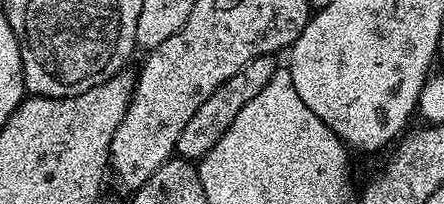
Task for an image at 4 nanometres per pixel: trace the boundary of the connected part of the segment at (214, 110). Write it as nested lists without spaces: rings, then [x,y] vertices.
[[[271,55],[260,56],[256,60],[244,64],[244,68],[240,68],[240,72],[236,72],[236,76],[232,76],[227,82],[220,84],[220,88],[216,88],[216,92],[212,92],[212,96],[208,96],[208,100],[204,100],[204,104],[200,104],[200,108],[196,108],[192,120],[188,120],[188,124],[184,124],[184,132],[180,132],[180,140],[176,147],[177,157],[201,160],[208,152],[212,152],[212,148],[216,148],[216,140],[220,140],[220,136],[224,136],[224,132],[228,132],[232,120],[236,120],[240,108],[244,108],[244,104],[249,104],[260,93],[260,88],[264,88],[264,84],[268,84],[268,80],[272,80],[276,69],[274,61],[275,59]]]

